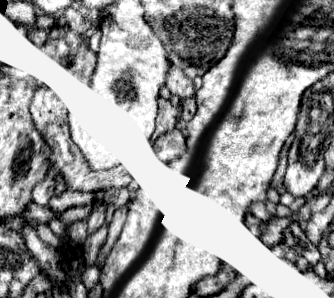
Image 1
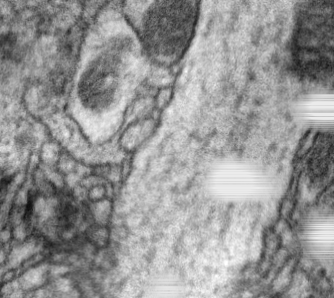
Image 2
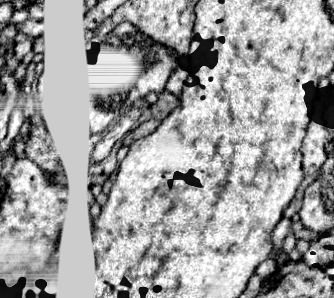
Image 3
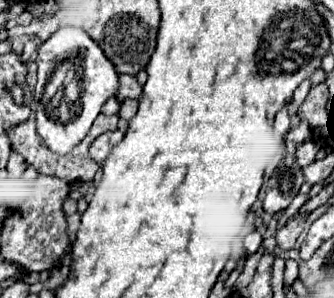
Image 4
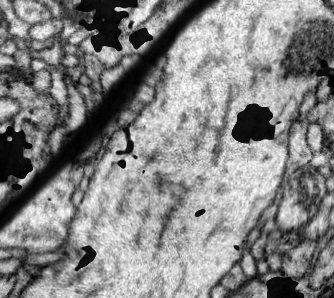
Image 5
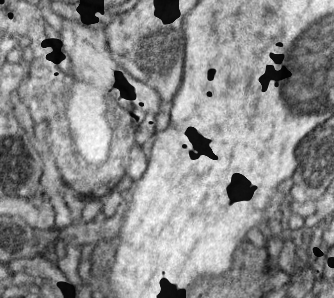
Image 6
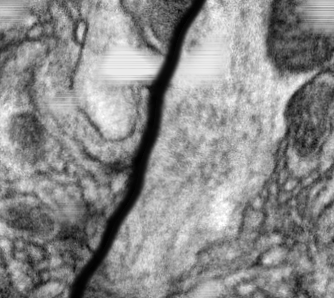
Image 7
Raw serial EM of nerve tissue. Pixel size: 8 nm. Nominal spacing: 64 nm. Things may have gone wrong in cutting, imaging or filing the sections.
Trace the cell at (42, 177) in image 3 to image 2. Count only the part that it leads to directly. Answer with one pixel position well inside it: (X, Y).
(64, 218)

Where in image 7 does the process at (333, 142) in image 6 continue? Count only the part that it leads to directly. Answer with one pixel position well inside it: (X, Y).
(310, 119)

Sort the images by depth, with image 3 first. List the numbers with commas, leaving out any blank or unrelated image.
3, 5, 4, 2, 1, 7, 6

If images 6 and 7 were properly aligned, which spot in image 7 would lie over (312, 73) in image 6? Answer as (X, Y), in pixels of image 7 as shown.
(297, 24)

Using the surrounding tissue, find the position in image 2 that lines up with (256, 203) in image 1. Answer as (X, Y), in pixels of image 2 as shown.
(274, 216)

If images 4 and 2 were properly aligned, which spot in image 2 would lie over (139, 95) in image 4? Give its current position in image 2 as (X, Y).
(174, 83)

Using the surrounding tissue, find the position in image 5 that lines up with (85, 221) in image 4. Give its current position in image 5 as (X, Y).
(86, 201)

